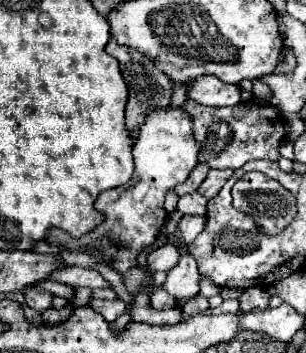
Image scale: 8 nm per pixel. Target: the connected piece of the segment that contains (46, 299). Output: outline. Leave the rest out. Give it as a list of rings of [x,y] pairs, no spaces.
[[[36,287],[26,289],[24,299],[26,299],[26,305],[32,307],[34,311],[38,311],[38,313],[50,309],[50,305],[52,305],[52,295],[48,291],[38,291]]]

